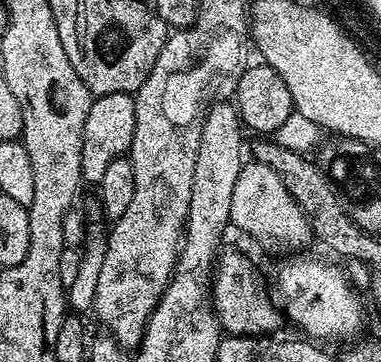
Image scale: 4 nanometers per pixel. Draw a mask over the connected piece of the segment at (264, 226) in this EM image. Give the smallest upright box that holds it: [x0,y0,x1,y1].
[230,162,313,248]

